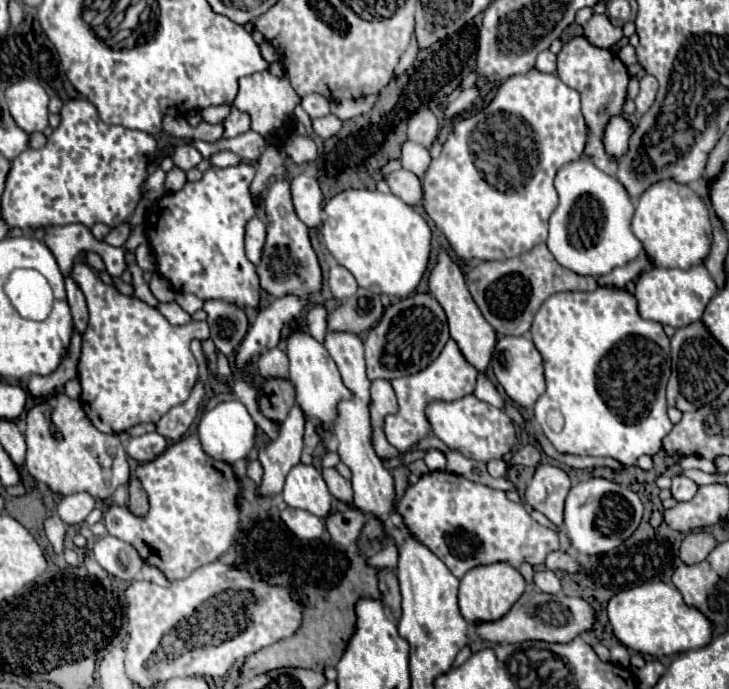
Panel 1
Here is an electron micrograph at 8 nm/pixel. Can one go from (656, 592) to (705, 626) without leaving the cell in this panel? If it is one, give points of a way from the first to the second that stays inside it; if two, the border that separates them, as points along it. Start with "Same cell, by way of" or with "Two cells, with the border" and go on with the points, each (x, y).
Same cell, by way of (672, 603)

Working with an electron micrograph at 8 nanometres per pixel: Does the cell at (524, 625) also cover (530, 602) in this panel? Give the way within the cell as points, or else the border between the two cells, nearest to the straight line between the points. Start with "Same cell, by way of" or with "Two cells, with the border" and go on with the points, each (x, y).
Same cell, by way of (520, 613)

